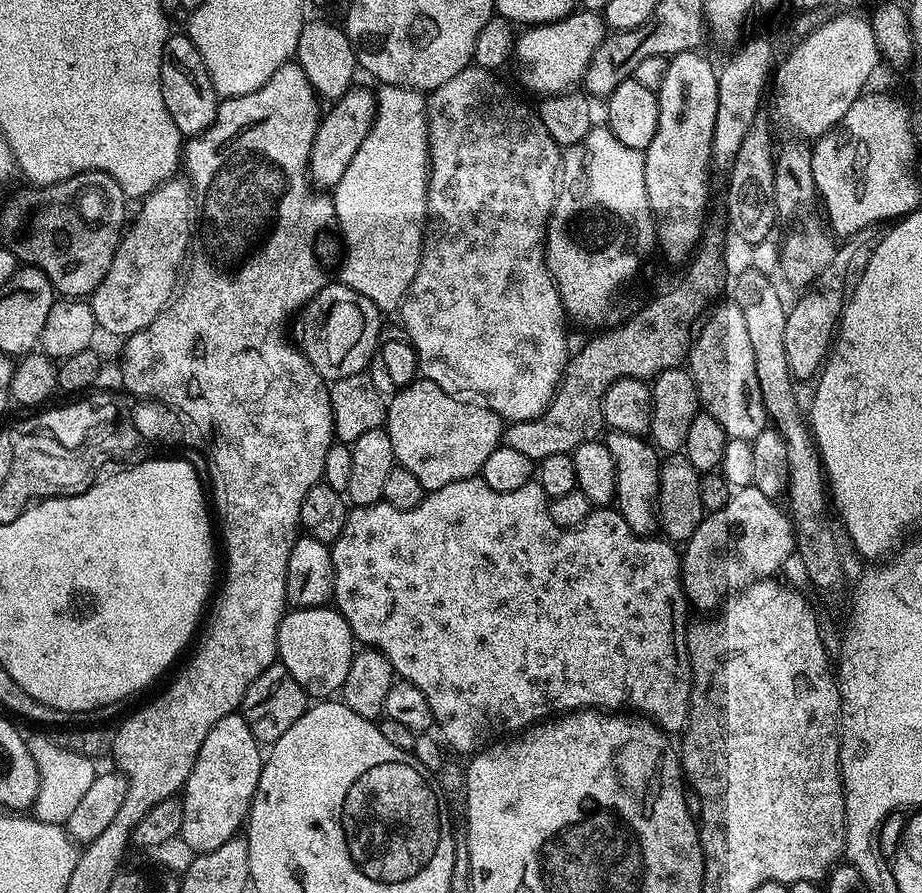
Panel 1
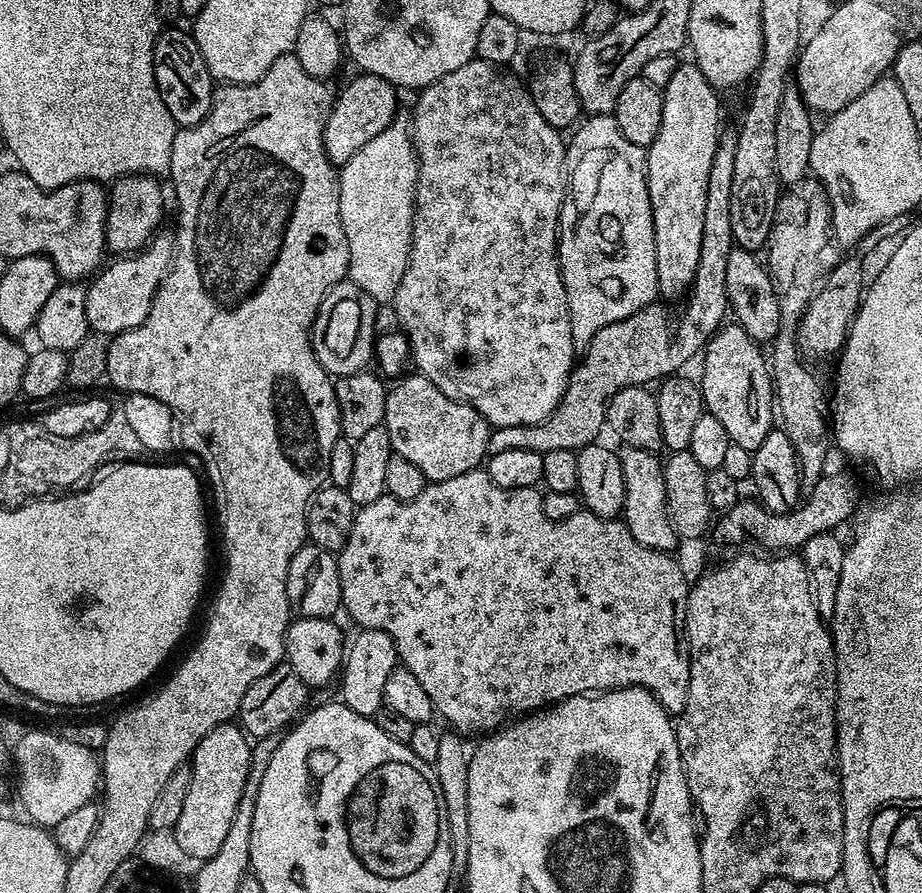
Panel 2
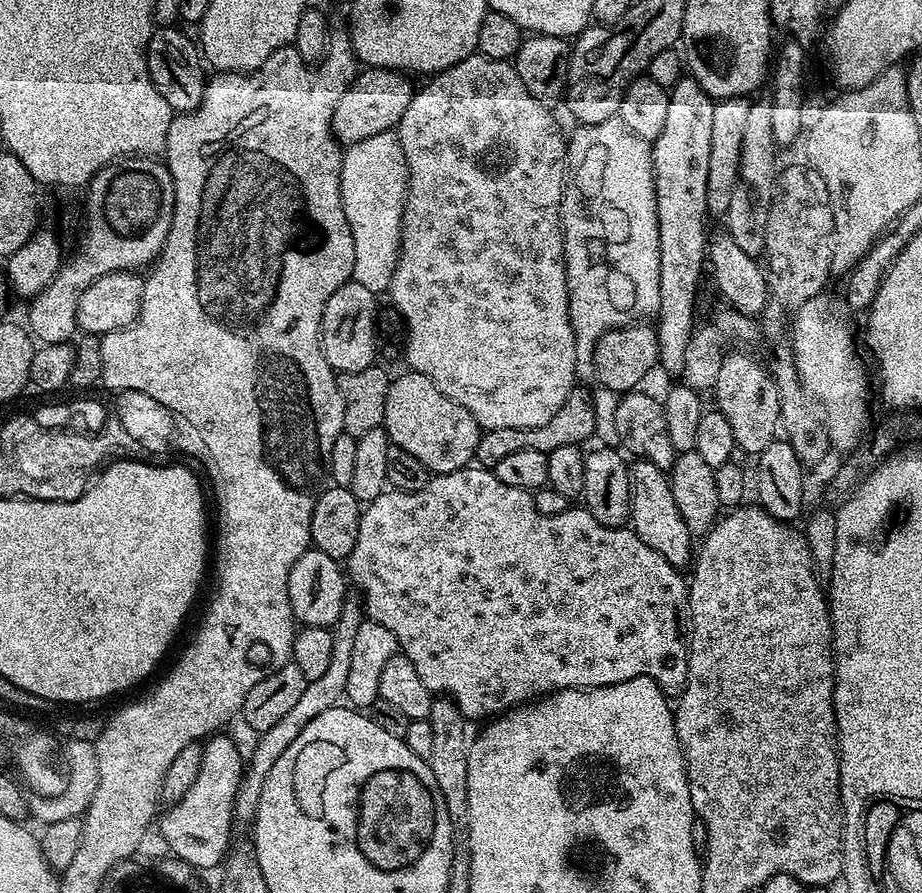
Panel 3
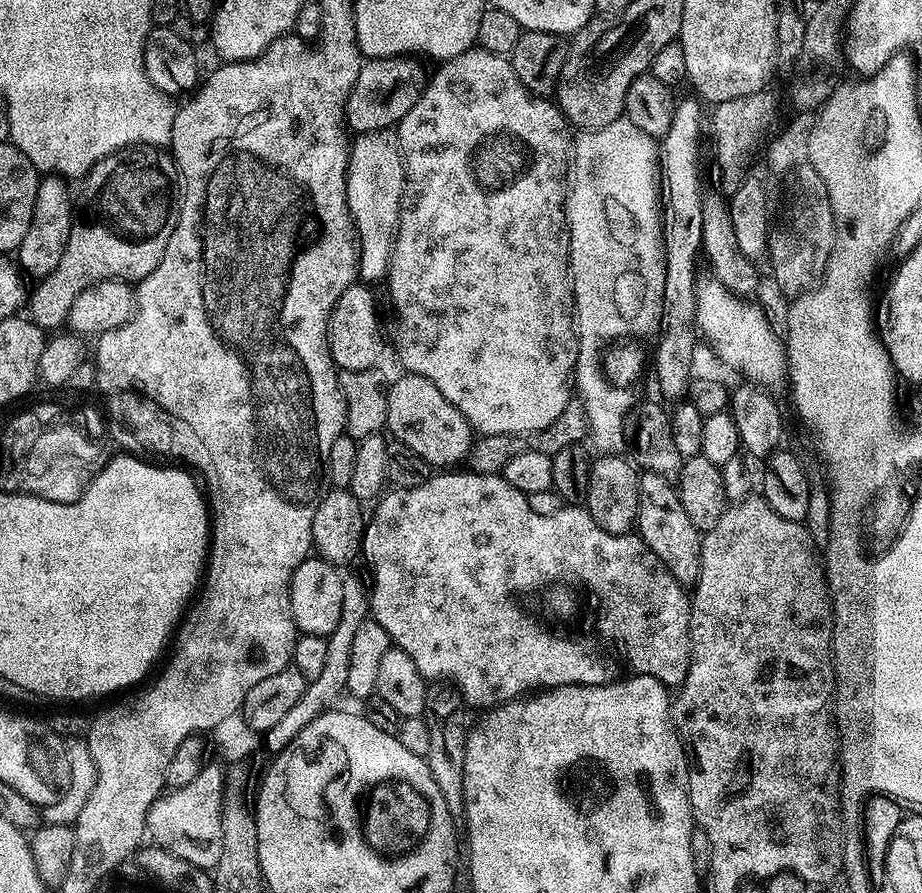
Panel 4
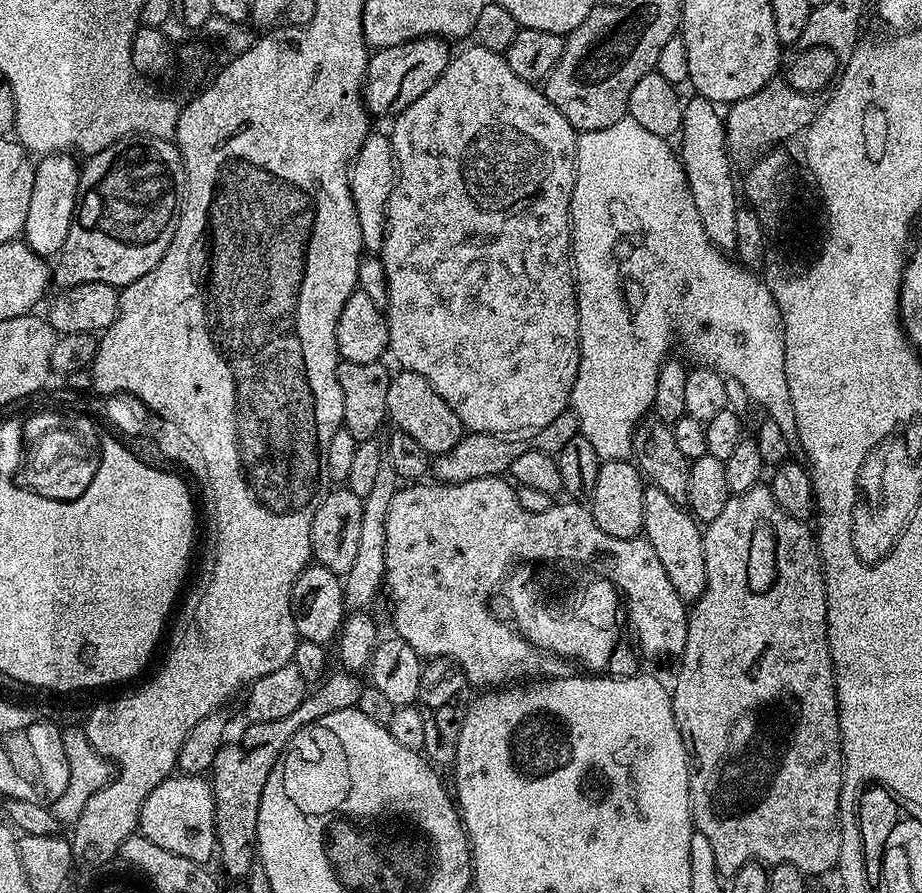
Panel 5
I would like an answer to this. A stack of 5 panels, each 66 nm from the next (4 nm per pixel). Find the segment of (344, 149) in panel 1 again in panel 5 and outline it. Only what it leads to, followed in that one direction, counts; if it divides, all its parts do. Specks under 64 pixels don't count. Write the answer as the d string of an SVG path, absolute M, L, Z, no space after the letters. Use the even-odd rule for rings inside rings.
M419 36L398 46L381 48L373 51L368 58L368 69L364 75L364 106L373 117L388 116L395 117L410 102L418 102L434 82L446 70L450 59L448 52L449 41L438 36Z

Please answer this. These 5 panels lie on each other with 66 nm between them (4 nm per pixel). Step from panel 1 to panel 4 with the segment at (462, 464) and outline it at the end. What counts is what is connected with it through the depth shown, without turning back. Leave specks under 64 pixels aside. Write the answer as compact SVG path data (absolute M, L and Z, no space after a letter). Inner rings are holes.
M400 374L396 381L391 381L386 428L389 433L392 431L393 441L405 444L429 466L440 470L459 465L456 463L471 453L474 443L474 430L468 425L468 420L453 404L446 402L446 398L442 398L438 386L425 376Z

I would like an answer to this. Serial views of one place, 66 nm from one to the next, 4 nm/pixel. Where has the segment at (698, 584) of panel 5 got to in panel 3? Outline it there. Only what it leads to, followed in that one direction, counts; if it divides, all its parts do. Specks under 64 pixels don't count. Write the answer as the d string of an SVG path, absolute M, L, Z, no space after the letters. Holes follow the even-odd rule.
M637 459L635 463L630 468L632 473L630 527L642 542L646 542L646 546L658 550L658 554L662 554L662 558L666 558L670 566L681 570L687 569L694 560L694 533L686 526L686 522L682 522L682 514L678 514L678 506L674 503L674 490L668 481L669 473L654 466L654 462Z

